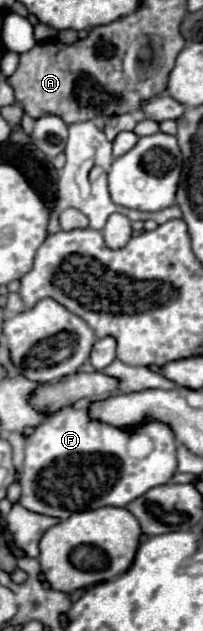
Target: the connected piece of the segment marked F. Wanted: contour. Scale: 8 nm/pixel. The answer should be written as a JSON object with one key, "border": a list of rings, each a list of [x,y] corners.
{"border":[[[64,407],[62,411],[46,417],[32,431],[32,435],[26,437],[26,459],[24,469],[18,477],[18,483],[22,487],[20,503],[30,511],[68,519],[76,511],[94,511],[100,507],[126,507],[130,501],[144,495],[148,489],[168,483],[176,473],[176,437],[172,429],[160,421],[146,421],[140,425],[140,429],[152,437],[154,451],[148,457],[134,459],[126,453],[130,433],[120,427],[112,427],[92,419],[88,415],[88,409]]]}

